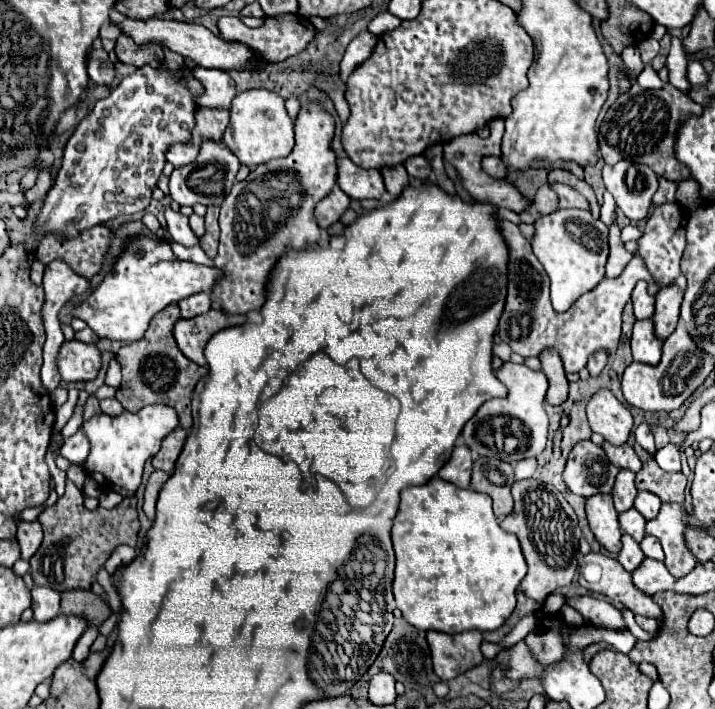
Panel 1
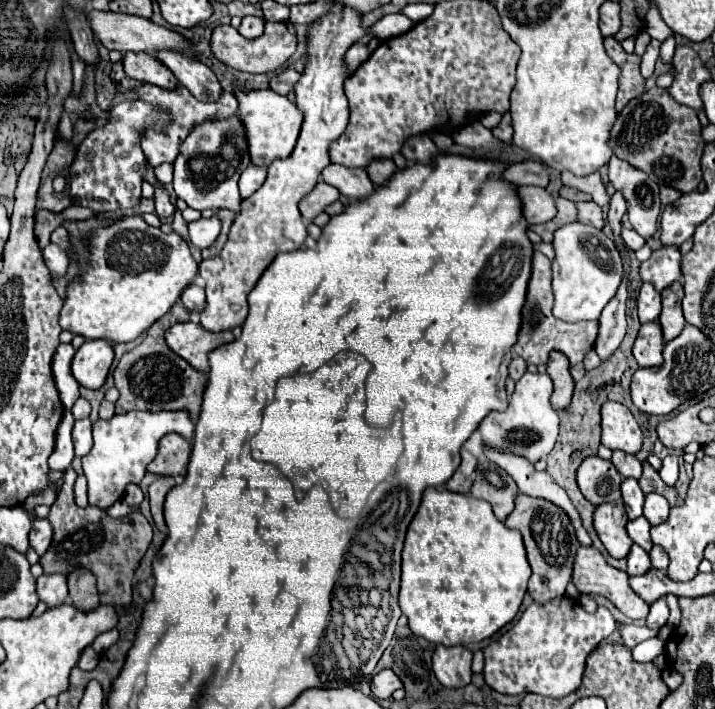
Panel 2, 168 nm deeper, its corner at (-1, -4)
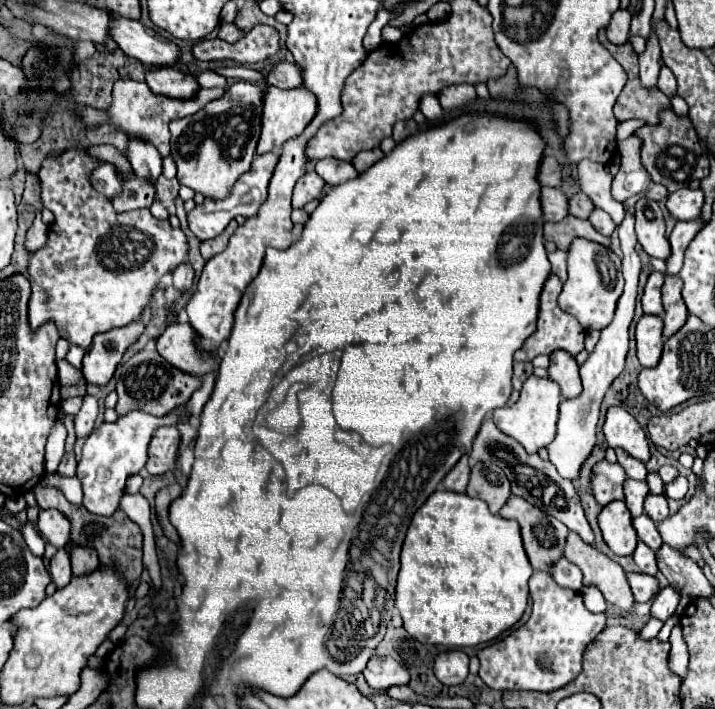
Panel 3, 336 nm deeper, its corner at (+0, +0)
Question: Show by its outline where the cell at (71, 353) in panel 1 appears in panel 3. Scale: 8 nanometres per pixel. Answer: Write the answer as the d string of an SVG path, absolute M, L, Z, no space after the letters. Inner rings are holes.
M139 318L123 328L113 328L105 334L97 334L83 358L83 378L89 384L107 384L113 378L123 354L143 334L143 330L145 322Z

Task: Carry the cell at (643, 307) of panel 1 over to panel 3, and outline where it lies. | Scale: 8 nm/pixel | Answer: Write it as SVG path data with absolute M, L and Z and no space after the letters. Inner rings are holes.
M651 272L643 298L641 298L641 306L645 314L655 314L663 318L663 304L661 304L661 286L663 286L663 274L661 272Z

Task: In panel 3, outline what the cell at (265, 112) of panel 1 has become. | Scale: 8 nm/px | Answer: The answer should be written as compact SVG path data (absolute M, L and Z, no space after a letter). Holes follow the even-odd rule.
M307 88L269 90L269 94L265 94L265 106L263 106L263 118L261 118L263 126L261 126L261 138L257 144L257 154L279 150L283 142L299 136L309 126L309 122L315 118L315 114L317 114L317 96L311 90Z

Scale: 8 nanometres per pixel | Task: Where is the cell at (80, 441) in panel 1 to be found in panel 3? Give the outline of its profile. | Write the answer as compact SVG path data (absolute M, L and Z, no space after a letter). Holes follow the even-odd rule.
M87 394L87 396L83 396L83 406L81 406L79 414L75 416L77 438L85 438L91 434L95 418L97 418L97 398Z

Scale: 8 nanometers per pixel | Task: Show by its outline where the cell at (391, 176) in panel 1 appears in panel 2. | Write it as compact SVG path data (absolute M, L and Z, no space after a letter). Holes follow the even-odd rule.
M378 160L378 162L372 162L368 168L366 168L366 172L368 172L368 176L370 176L370 180L374 182L374 184L384 184L384 182L388 182L386 178L388 176L392 176L392 172L396 172L398 168L396 168L396 164L392 162L392 160Z

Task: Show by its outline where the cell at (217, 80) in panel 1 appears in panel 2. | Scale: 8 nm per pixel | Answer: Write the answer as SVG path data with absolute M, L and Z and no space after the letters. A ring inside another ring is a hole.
M160 50L156 52L156 58L168 66L178 82L190 90L190 94L200 100L200 102L216 102L222 98L222 86L206 64L200 60L182 54L182 52L172 52L172 50Z

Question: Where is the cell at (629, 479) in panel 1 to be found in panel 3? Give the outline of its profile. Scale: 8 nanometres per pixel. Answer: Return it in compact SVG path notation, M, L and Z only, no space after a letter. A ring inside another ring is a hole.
M625 480L625 502L627 502L627 508L633 514L633 518L643 514L643 500L647 494L649 494L647 482Z

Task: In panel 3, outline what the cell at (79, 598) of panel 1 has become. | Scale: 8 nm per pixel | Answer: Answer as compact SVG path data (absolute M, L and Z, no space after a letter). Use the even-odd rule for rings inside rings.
M73 546L71 566L73 566L73 574L75 576L89 574L89 572L97 570L97 566L99 566L97 552L91 550L91 548L87 548L87 546Z

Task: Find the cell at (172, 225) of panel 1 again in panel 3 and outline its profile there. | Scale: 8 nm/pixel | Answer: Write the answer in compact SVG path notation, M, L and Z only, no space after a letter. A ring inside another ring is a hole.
M129 136L127 138L127 160L133 172L141 178L157 180L161 176L161 156L157 148L147 140Z

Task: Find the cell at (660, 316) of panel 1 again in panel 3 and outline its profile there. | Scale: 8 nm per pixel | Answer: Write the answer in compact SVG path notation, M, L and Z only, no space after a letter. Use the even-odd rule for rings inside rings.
M665 276L665 284L663 284L663 308L665 308L663 336L665 338L681 330L689 316L687 306L681 298L681 288L683 288L683 282L679 280L679 276Z

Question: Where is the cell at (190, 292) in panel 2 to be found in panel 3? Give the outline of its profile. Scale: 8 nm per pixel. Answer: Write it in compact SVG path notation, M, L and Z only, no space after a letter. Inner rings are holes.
M187 262L179 264L171 274L173 274L173 286L175 286L175 288L179 288L181 292L191 288L191 284L193 284L193 276L195 276L191 264L187 264Z

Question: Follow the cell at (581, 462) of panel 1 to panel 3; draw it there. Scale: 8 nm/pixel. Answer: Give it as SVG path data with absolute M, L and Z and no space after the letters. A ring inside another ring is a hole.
M607 460L595 464L593 468L593 494L601 506L623 500L623 482L627 480L625 470L619 464L609 464Z

